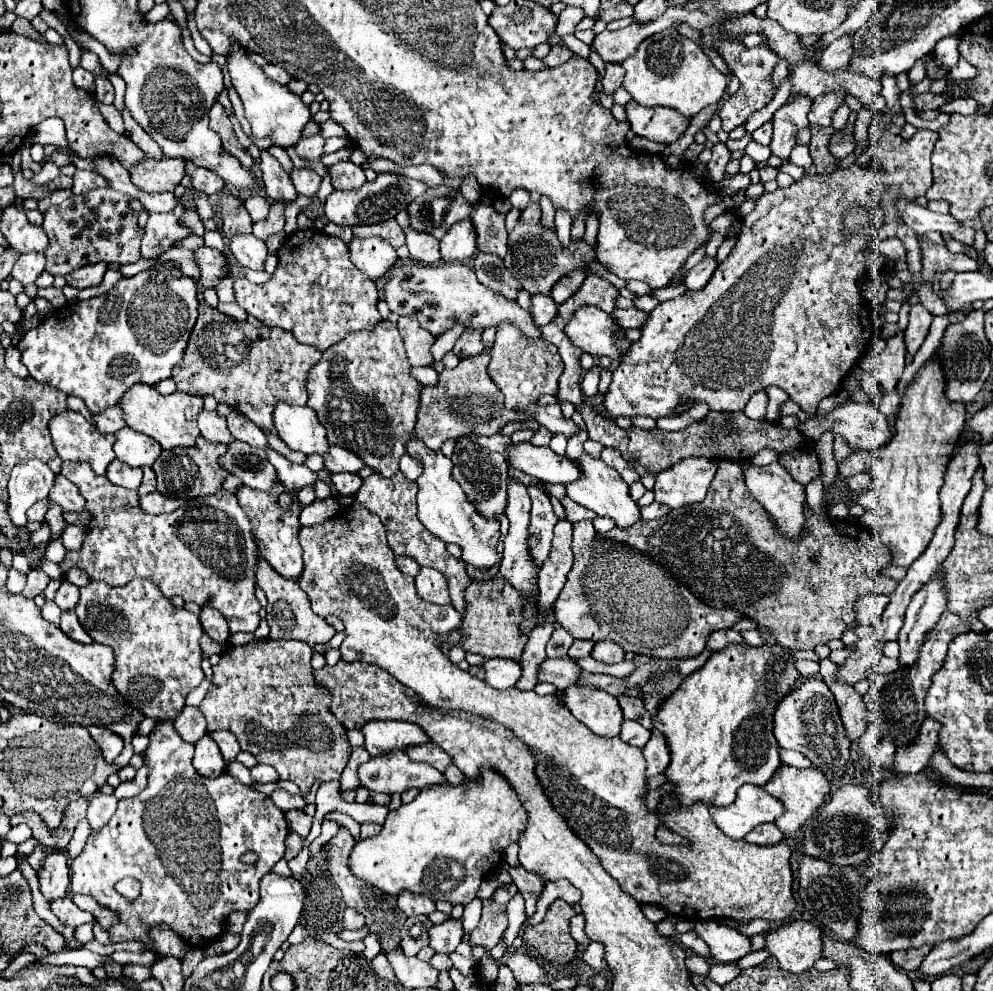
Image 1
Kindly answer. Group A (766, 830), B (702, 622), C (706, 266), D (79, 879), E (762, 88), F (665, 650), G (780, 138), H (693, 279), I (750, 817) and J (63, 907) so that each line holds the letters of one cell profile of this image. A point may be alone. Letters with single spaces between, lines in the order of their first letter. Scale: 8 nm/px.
A
B F
C H
D
E
G
I
J

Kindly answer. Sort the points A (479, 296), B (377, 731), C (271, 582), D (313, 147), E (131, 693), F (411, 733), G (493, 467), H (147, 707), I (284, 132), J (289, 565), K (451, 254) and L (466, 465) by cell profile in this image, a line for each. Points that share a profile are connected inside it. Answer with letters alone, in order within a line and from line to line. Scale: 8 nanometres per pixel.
A
B F
C
D
E H
G L
I
J
K

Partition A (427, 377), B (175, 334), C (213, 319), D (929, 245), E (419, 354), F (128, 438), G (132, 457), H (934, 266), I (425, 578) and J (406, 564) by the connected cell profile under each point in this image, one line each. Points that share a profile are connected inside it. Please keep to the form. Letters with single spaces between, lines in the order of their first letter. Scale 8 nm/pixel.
A
B
C
D H
E
F G
I
J

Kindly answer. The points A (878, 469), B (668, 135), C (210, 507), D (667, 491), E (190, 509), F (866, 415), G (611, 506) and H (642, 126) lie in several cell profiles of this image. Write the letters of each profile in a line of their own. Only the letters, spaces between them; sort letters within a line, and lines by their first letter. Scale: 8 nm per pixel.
A
B H
C E
D
F
G

